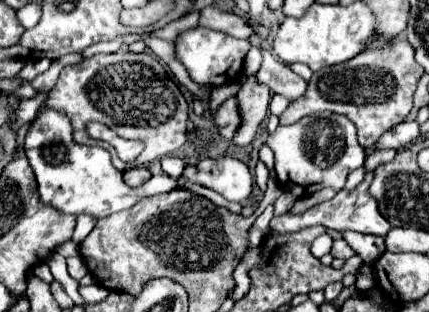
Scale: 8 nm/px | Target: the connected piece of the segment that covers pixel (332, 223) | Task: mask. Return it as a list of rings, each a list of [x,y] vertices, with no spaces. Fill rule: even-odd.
[[[367,173],[365,175],[365,181],[361,183],[361,189],[355,189],[353,193],[345,193],[345,191],[339,191],[331,201],[325,201],[325,203],[319,203],[311,209],[307,209],[305,213],[285,213],[285,215],[279,215],[279,217],[273,217],[271,221],[271,229],[273,231],[297,231],[297,229],[305,229],[305,227],[313,227],[313,225],[323,225],[327,229],[335,229],[335,231],[359,231],[359,233],[371,233],[371,235],[385,235],[389,229],[391,229],[391,223],[387,223],[387,219],[381,219],[381,213],[379,213],[379,207],[377,207],[377,201],[369,195],[369,185],[371,185],[371,179],[373,179],[373,173]]]

